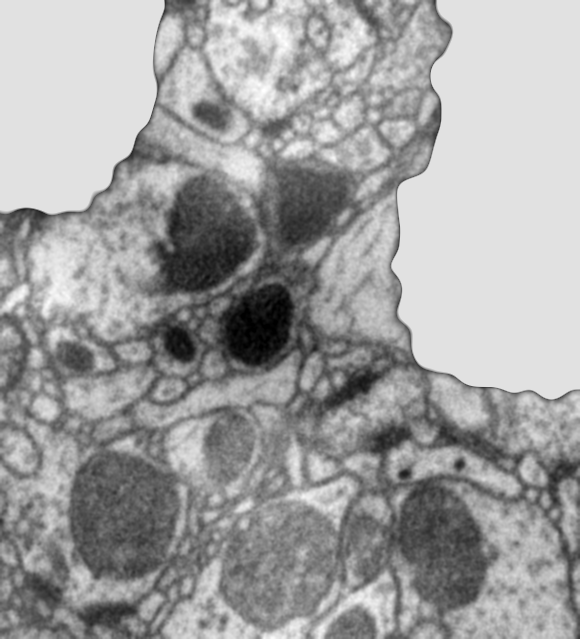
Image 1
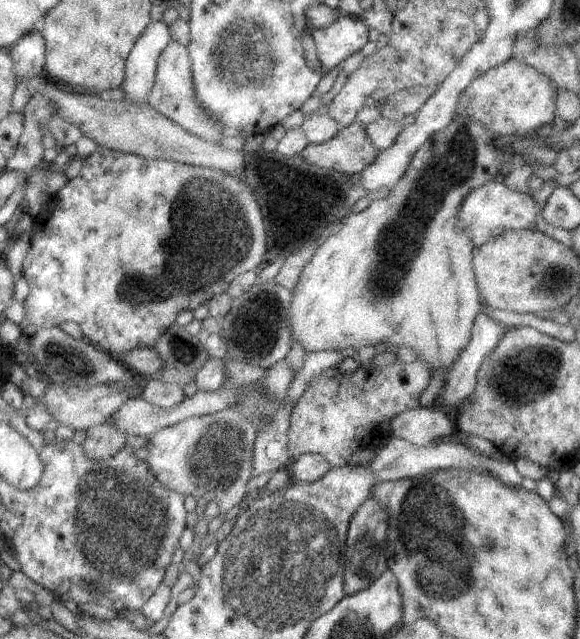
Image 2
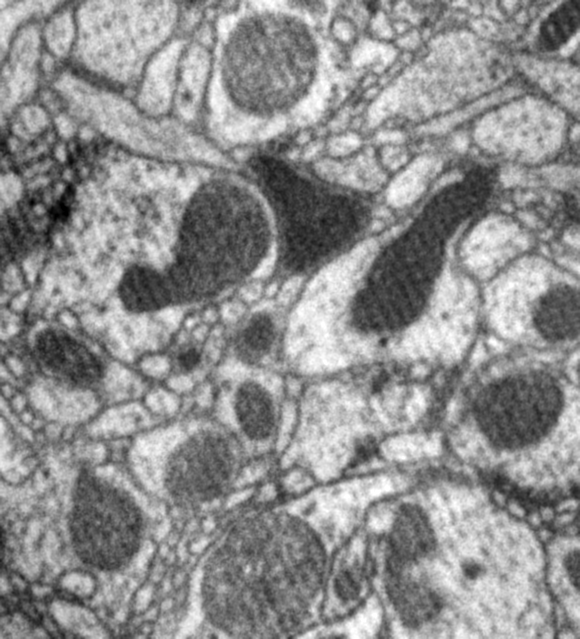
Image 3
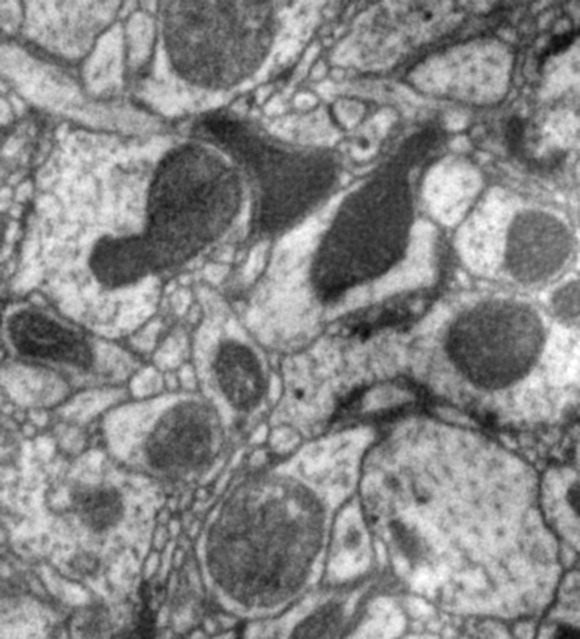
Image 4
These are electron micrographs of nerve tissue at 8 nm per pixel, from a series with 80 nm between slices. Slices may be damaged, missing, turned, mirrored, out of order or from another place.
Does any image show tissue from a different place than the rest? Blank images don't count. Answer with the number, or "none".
none

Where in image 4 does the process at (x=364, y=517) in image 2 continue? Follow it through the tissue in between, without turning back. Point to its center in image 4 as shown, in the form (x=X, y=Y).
(x=351, y=559)

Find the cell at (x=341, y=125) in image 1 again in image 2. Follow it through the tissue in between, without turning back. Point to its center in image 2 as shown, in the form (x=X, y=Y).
(x=427, y=42)

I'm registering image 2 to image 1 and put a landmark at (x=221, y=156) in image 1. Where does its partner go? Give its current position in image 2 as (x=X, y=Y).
(x=213, y=157)

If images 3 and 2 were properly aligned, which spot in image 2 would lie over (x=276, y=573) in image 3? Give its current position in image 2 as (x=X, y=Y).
(x=291, y=560)

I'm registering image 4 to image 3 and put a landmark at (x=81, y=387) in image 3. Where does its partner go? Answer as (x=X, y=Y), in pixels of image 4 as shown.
(x=65, y=367)

